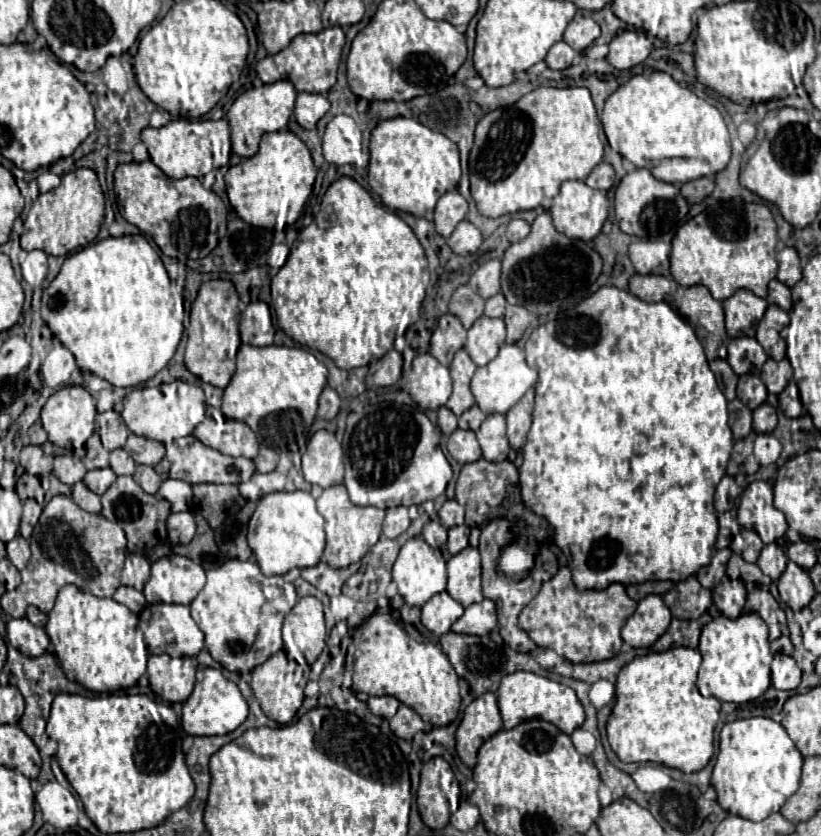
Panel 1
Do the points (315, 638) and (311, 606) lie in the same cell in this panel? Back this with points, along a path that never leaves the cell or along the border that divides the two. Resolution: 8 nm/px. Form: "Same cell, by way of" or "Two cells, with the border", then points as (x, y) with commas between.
Same cell, by way of (313, 622)

